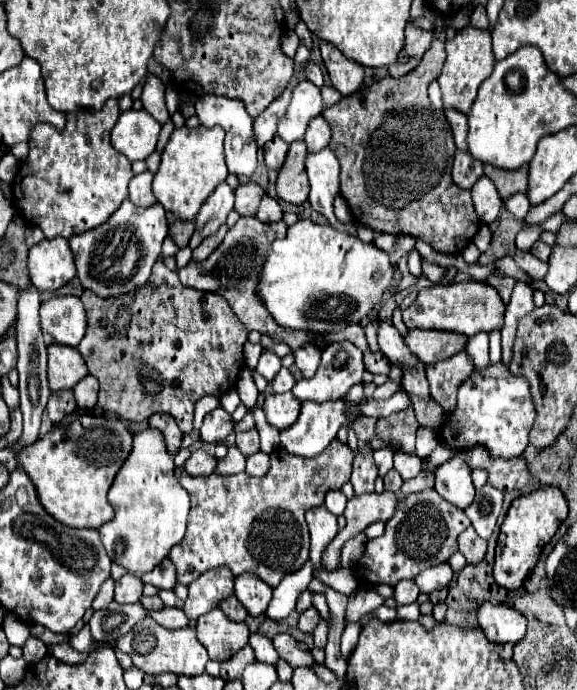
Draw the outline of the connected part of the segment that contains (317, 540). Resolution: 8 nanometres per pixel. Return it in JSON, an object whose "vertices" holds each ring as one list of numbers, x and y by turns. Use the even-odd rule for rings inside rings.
{"vertices":[[315,506,307,512,307,524,311,532,311,562,313,568,323,568,321,566,321,556,327,544,335,538,337,534,337,516,331,514,325,506]]}

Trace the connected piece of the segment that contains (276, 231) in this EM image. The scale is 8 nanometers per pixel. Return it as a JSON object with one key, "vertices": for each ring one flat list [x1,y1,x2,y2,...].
{"vertices":[[253,216,251,218,241,218,225,236,223,244,203,262,195,262,191,260,185,268,179,270,179,278,181,278,181,284,187,286,187,288,195,288,195,290,211,290,211,292,219,292,223,298,229,300,229,304,233,306,237,318,247,326,247,330,259,330,261,334,263,332,269,332,275,340,281,340,281,342,287,342,291,346,291,350,295,348,301,348,303,344,307,342,313,342,309,340,307,332,297,332,297,330,285,330,281,328,273,318,271,314,265,310,265,306,261,304,261,300,255,296,255,286,257,286,257,274,259,274,259,268,263,264,263,258,271,246,273,240,277,238,283,238,287,232,287,224,283,220,279,222,271,222,271,224,263,224,259,220,255,220]]}

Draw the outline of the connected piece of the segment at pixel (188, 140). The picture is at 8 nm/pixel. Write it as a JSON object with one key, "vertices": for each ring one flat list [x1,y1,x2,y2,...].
{"vertices":[[187,126,175,128,165,150,161,166,153,180,153,192,157,202,167,210,173,212,177,218,193,220,199,212,205,198,215,190,215,186,227,178,227,166,223,158,223,128,195,128,189,130]]}

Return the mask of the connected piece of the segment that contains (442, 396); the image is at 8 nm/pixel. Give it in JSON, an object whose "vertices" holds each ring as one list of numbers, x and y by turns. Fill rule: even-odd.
{"vertices":[[459,352,439,364,425,366,429,392,445,412,451,412,455,408,457,388,463,380,467,380,471,370,473,370,473,362,465,356,465,352]]}

